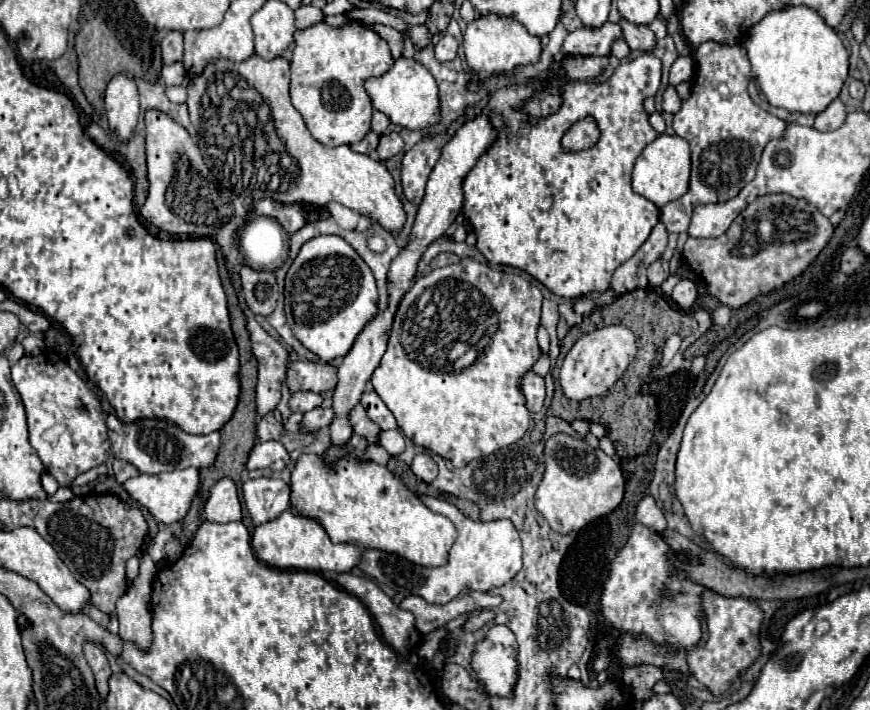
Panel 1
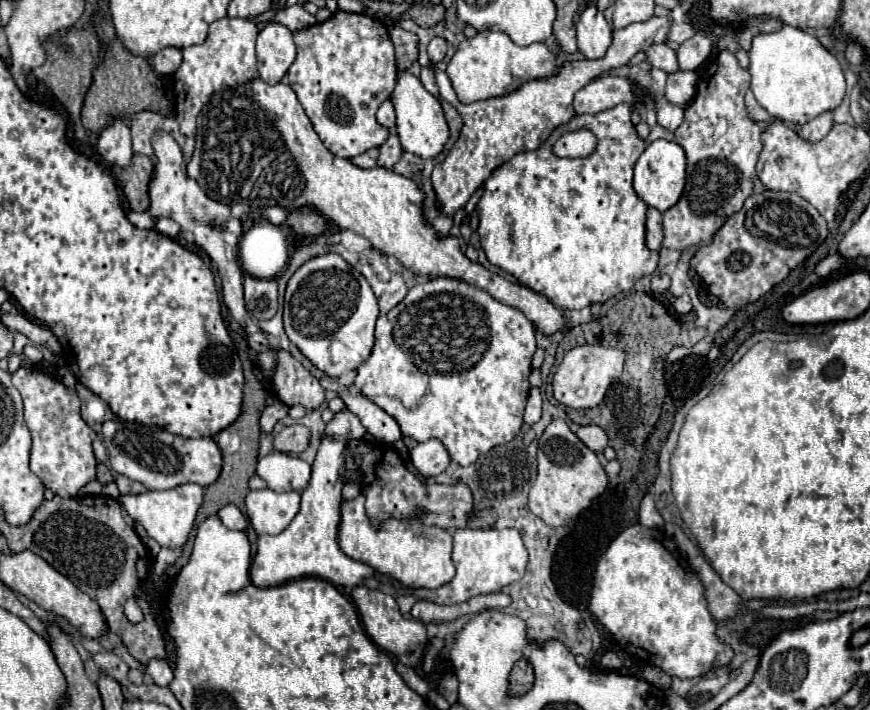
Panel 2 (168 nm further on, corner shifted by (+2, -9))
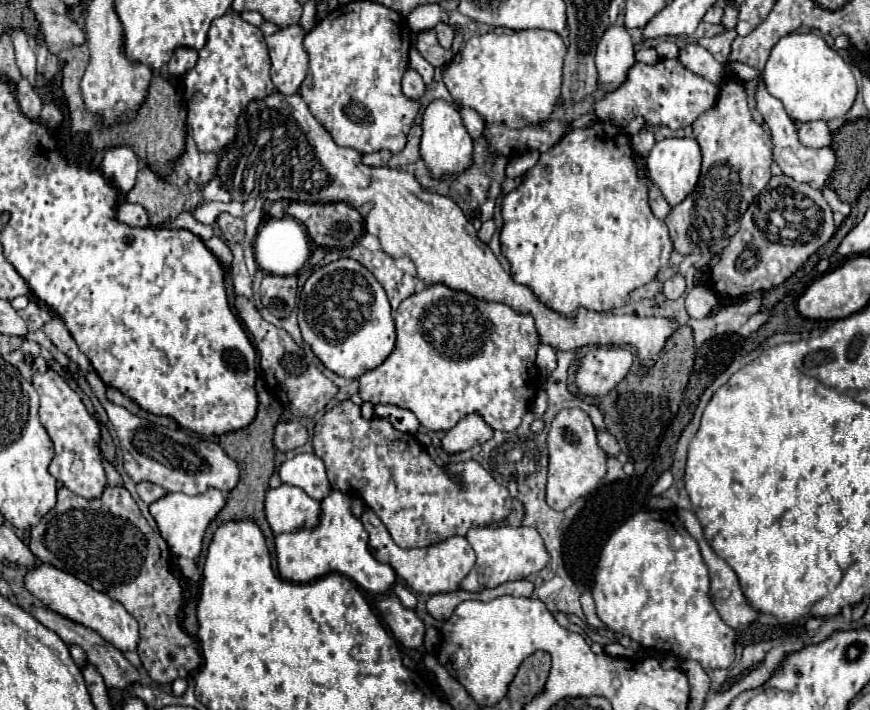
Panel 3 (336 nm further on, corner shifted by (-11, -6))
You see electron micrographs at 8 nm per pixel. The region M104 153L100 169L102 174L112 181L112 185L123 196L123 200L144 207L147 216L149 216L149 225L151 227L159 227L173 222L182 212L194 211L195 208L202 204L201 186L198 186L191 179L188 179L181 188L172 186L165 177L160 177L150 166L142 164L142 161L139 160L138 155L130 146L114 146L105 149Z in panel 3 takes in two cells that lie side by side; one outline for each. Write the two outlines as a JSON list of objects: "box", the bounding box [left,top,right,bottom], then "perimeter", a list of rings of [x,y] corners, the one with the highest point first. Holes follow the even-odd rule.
[{"box":[100,145,142,196],"perimeter":[[[126,145],[105,149],[104,153],[100,170],[112,181],[120,195],[124,196],[133,188],[142,161],[136,152]]]},{"box":[123,164,203,227],"perimeter":[[[142,164],[141,168],[138,169],[133,188],[123,196],[123,200],[143,206],[147,216],[149,216],[149,225],[159,227],[173,222],[182,212],[194,211],[195,208],[202,204],[203,197],[201,186],[198,186],[191,179],[188,179],[181,188],[177,188],[172,186],[165,177],[160,177],[150,166]]]}]

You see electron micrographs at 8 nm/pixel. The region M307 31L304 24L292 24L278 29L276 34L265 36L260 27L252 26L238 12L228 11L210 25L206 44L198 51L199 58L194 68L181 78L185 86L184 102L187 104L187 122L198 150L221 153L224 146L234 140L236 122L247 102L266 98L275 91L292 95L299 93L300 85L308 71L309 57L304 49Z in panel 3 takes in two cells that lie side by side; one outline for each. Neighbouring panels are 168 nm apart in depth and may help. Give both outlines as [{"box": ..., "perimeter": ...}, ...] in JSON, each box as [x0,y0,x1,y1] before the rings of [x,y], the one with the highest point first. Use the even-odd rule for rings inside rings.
[{"box":[181,11,275,153],"perimeter":[[[228,11],[210,25],[206,44],[198,51],[199,58],[194,68],[186,72],[181,78],[185,86],[184,102],[187,104],[187,122],[191,129],[191,135],[198,150],[203,152],[221,153],[224,146],[234,140],[236,122],[239,113],[242,112],[247,102],[255,99],[266,98],[275,92],[274,83],[271,80],[271,63],[266,36],[260,31],[260,27],[252,26],[238,12]]]},{"box":[266,24,309,95],"perimeter":[[[292,24],[266,36],[271,63],[271,80],[275,91],[292,95],[299,93],[308,71],[309,57],[304,49],[307,31],[304,24]]]}]

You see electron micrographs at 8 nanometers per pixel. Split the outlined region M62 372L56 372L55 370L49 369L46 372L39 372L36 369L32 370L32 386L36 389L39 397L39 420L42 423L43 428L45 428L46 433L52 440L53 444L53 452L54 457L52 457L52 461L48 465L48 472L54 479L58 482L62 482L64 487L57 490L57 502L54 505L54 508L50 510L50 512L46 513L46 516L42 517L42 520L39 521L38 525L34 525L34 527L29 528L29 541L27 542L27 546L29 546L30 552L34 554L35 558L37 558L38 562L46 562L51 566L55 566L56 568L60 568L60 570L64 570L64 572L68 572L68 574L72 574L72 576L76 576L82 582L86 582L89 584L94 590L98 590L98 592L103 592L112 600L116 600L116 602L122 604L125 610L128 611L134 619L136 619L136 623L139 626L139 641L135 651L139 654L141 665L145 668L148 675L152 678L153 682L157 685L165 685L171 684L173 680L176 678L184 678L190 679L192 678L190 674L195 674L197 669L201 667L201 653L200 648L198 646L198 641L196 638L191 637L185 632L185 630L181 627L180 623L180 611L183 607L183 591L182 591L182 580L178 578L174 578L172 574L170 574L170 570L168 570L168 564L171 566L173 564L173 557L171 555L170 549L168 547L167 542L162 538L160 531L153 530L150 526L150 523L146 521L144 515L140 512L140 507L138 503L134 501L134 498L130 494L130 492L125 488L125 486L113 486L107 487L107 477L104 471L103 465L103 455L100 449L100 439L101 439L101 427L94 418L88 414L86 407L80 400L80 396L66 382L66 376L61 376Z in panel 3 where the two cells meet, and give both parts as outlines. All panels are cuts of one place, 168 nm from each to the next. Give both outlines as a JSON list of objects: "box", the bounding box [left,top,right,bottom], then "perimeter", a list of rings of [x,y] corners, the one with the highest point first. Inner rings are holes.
[{"box":[32,370,107,498],"perimeter":[[[32,370],[32,386],[39,397],[39,420],[52,440],[54,457],[48,472],[74,494],[82,498],[99,498],[107,487],[103,455],[100,449],[101,427],[88,414],[80,396],[66,382],[62,372]]]},{"box":[27,485,201,685],"perimeter":[[[124,485],[106,487],[99,498],[93,499],[82,498],[62,487],[57,490],[54,508],[42,517],[38,525],[29,528],[27,546],[38,562],[60,568],[122,604],[139,626],[139,641],[135,651],[139,654],[141,665],[157,685],[170,685],[176,678],[192,678],[190,674],[195,674],[201,667],[201,653],[197,639],[181,627],[182,580],[176,580],[168,570],[170,559],[171,566],[173,564],[168,544],[160,531],[153,530],[140,512],[138,503]]]}]

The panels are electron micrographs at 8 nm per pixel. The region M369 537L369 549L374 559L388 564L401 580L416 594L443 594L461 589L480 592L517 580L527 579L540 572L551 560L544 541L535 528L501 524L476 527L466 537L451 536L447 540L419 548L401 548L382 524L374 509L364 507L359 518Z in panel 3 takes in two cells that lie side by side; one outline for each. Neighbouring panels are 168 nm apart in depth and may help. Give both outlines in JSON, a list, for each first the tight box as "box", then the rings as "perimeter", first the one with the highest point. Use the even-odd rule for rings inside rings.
[{"box":[359,507,475,594],"perimeter":[[[364,507],[359,518],[369,537],[369,549],[374,559],[388,564],[396,572],[397,579],[401,580],[416,594],[443,594],[459,589],[462,580],[475,566],[475,550],[468,545],[463,536],[451,536],[447,540],[423,545],[419,548],[401,548],[394,543],[392,537],[382,524],[374,509]]]},{"box":[459,524,551,592],"perimeter":[[[501,524],[476,527],[468,530],[465,540],[475,550],[474,568],[462,580],[459,589],[467,592],[480,592],[517,580],[527,579],[540,572],[551,560],[544,541],[535,528],[506,526]]]}]

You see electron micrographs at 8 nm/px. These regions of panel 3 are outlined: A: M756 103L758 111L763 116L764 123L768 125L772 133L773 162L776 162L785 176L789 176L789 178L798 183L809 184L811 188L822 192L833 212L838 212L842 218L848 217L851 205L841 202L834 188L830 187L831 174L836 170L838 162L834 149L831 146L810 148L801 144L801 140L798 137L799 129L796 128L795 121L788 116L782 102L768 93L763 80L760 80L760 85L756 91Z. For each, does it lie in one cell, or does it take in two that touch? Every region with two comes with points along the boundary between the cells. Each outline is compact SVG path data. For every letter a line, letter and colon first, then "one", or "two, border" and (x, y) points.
A: one

